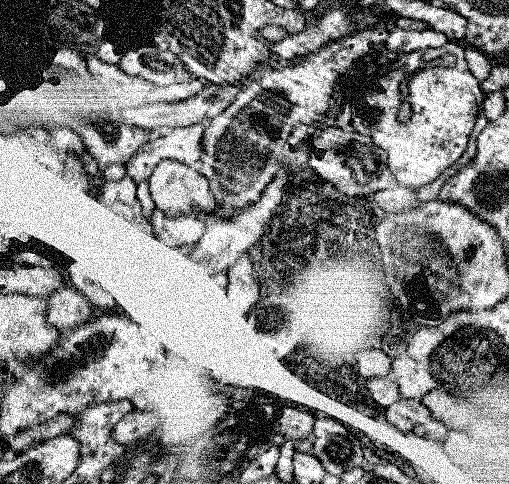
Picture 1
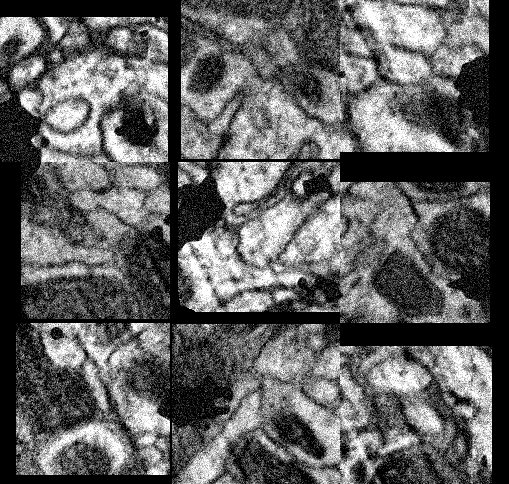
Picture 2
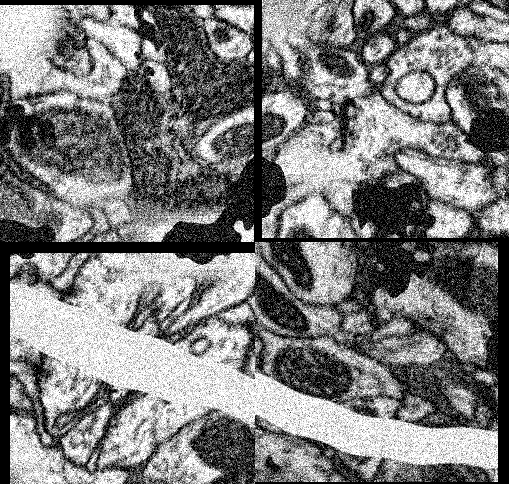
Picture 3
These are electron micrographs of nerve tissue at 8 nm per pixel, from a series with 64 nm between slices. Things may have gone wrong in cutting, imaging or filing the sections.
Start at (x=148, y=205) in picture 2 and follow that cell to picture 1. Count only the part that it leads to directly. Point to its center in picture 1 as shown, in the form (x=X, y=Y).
(x=384, y=391)

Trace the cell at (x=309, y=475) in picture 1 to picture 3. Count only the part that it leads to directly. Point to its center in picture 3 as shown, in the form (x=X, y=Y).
(x=243, y=17)

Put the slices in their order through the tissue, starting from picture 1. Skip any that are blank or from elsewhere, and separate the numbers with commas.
1, 3, 2

